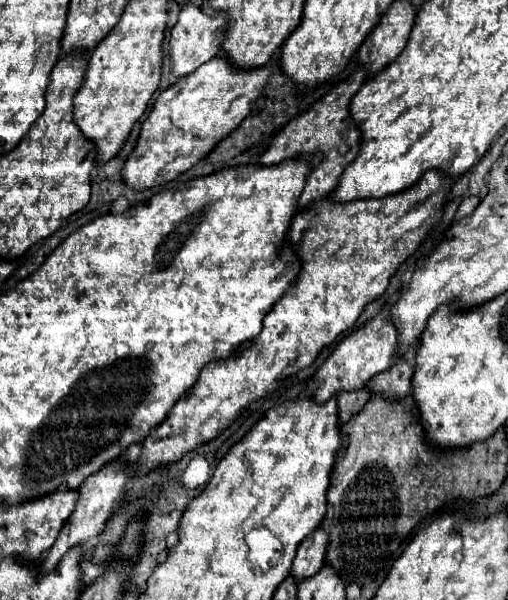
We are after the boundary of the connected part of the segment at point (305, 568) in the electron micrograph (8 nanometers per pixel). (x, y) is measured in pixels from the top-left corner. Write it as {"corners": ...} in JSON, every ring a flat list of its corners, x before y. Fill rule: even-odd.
{"corners":[[313,531,303,539,303,543,297,549,295,561,293,561,293,577,297,581,315,575,323,567,325,551,329,547,329,533,327,531]]}

